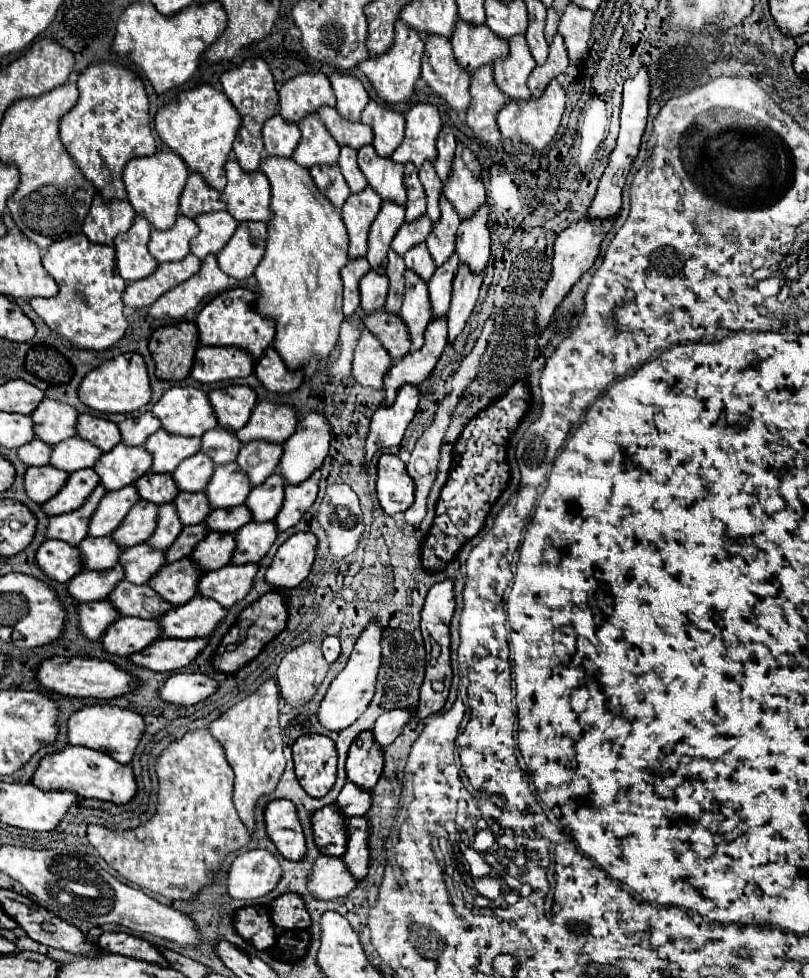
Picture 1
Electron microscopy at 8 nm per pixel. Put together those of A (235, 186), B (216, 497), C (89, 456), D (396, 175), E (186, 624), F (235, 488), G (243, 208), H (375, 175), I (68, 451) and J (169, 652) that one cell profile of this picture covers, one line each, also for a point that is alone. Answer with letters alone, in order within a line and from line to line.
A G
B F
C I
D H
E
J

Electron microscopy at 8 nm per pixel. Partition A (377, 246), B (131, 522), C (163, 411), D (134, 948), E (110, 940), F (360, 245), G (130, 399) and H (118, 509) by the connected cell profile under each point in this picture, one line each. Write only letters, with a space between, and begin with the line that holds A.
A
B
C
D E
F
G
H

